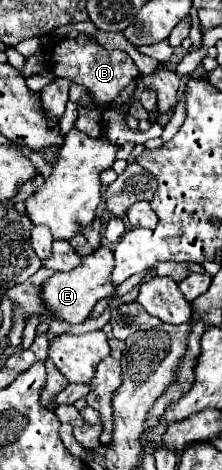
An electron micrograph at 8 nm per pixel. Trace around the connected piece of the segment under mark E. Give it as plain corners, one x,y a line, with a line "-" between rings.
100,247
96,249
92,255
82,259
82,265
78,265
76,269
68,271
68,273
54,273
48,281
44,281
40,295
42,301
50,313
50,317
66,321
66,323
82,323
94,309
94,305
104,299
110,297
114,293
114,285
110,285
110,273
114,267
114,255
110,251
110,247

